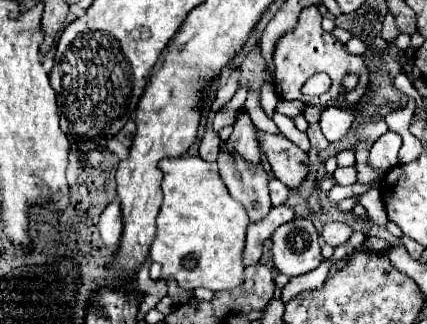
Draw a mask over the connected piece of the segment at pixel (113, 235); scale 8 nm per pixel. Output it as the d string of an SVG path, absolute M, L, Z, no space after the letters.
M112 201L104 209L100 223L98 223L98 229L100 229L100 235L106 243L106 247L116 249L118 241L120 241L120 231L124 231L124 225L120 223L120 201Z

